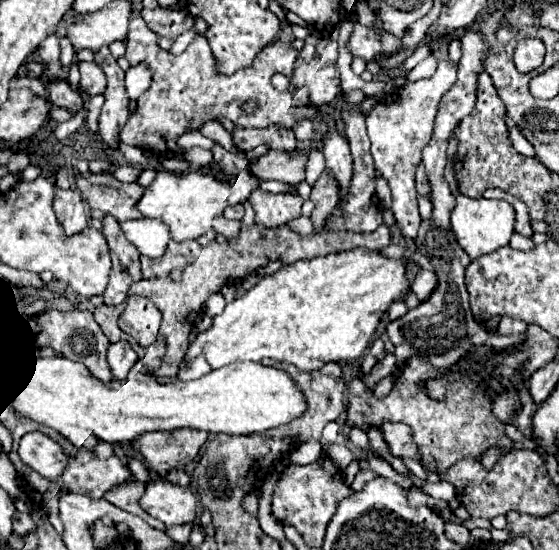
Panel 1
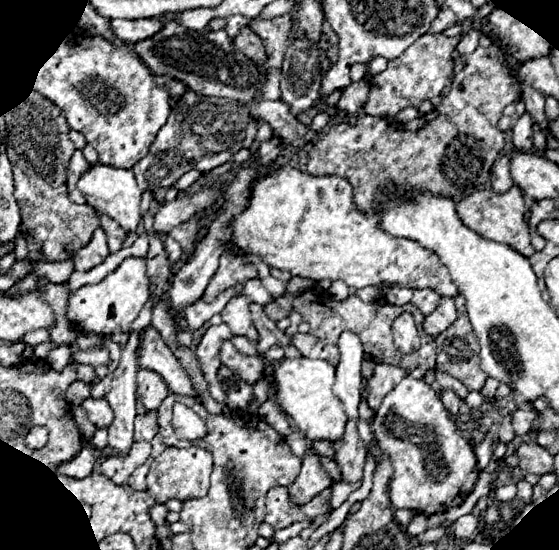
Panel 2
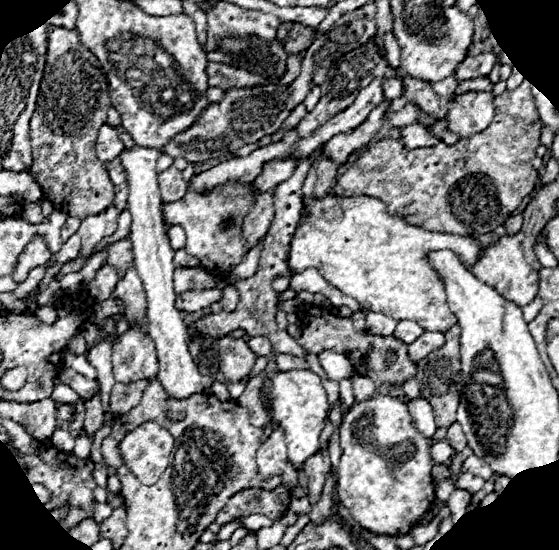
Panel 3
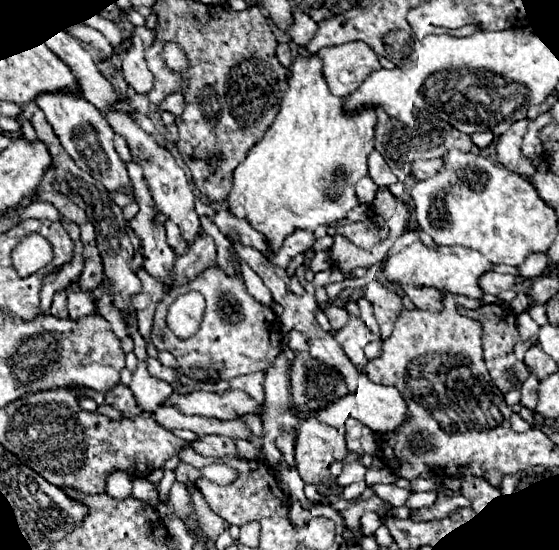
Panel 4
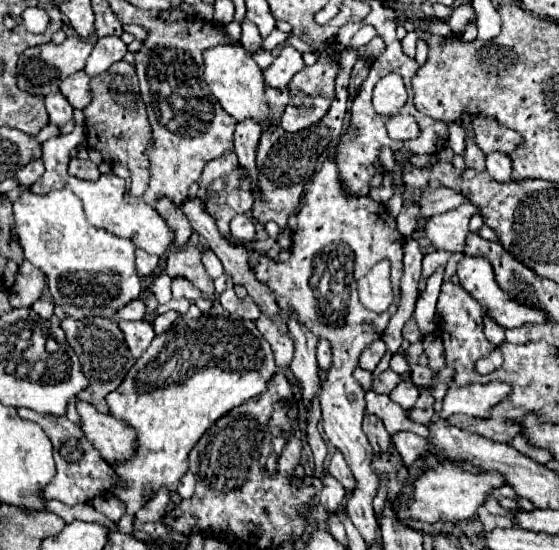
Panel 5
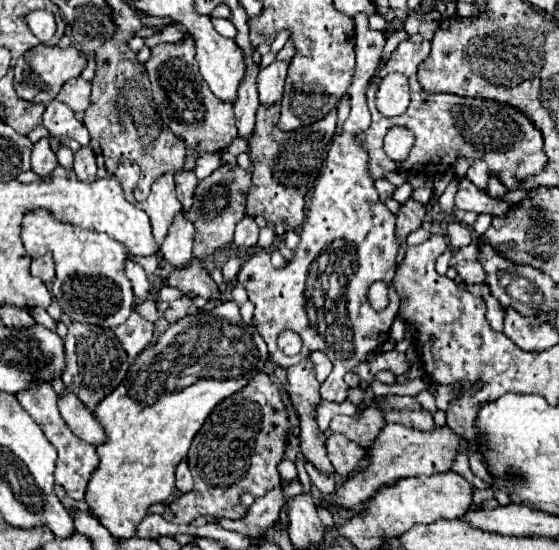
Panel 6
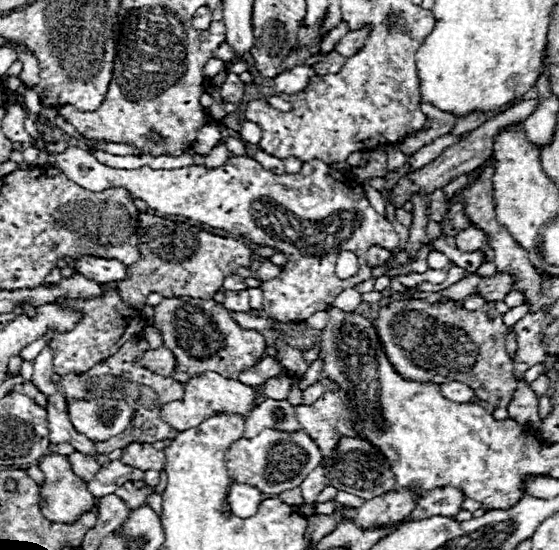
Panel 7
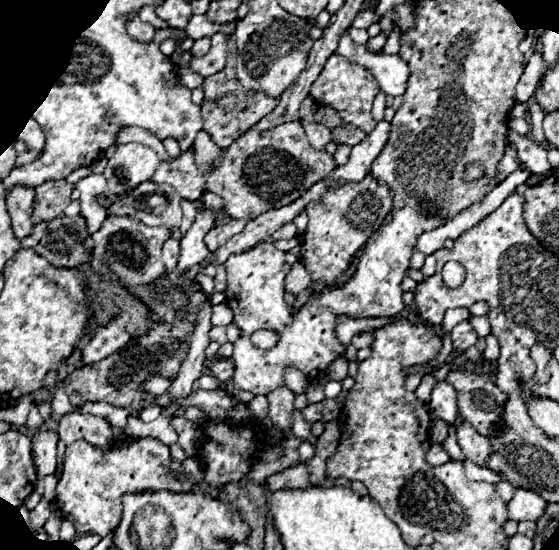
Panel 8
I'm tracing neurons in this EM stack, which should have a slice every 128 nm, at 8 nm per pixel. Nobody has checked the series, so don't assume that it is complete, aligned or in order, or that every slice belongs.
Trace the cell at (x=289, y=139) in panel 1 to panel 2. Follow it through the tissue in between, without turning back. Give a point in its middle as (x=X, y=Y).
(x=206, y=352)

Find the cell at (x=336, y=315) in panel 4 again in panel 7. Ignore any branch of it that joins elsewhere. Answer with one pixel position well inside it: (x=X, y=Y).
(x=236, y=301)

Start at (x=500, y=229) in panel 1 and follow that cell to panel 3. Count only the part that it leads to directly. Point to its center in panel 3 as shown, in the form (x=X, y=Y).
(x=178, y=373)

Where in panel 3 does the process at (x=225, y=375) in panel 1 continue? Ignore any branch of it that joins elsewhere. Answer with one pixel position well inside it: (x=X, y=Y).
(x=509, y=410)

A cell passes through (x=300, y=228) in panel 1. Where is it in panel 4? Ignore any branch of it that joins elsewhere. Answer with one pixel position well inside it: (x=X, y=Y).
(x=410, y=237)

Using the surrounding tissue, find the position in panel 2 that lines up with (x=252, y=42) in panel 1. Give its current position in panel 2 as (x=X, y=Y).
(x=140, y=474)

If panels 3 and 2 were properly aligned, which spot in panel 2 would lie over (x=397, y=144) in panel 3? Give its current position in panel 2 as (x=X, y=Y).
(x=369, y=123)

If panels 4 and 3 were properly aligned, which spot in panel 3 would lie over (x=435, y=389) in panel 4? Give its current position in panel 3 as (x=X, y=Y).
(x=199, y=455)

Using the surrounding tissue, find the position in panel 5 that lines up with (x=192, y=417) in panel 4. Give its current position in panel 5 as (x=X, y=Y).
(x=410, y=188)

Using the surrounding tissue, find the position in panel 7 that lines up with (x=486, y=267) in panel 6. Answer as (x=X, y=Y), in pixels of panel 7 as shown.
(x=291, y=69)

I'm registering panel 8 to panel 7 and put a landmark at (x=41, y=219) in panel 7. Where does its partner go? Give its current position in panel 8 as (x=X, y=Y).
(x=457, y=106)

